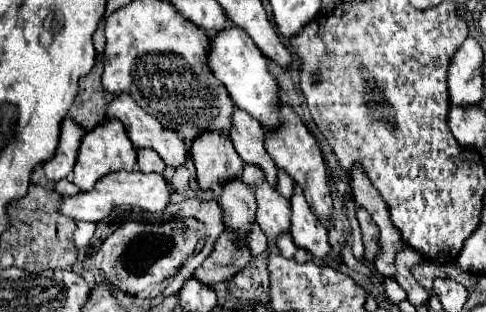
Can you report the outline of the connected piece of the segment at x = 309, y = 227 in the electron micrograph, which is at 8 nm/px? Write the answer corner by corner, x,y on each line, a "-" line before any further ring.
299,187
295,189
291,197
291,211
293,211
293,217
291,217
293,243
297,247
303,247
307,253
311,253
319,261
329,259
331,245
327,241
327,229
319,219
315,219

